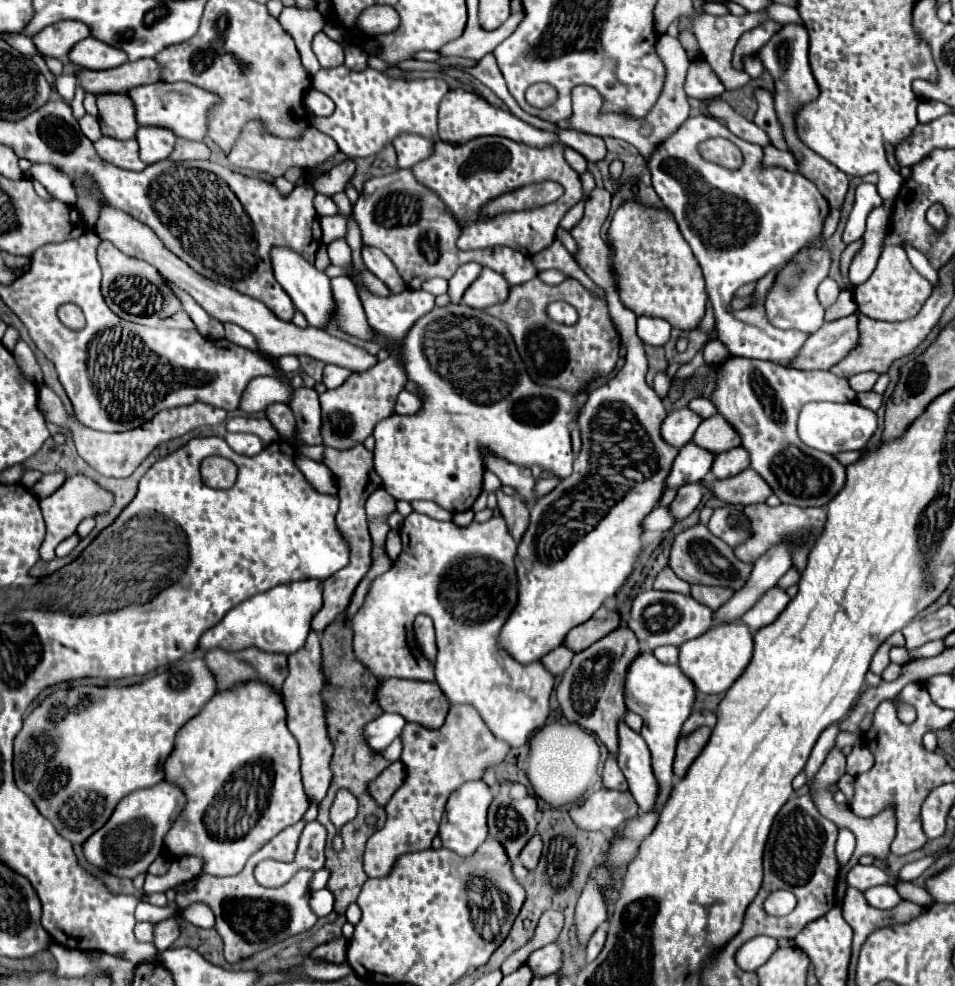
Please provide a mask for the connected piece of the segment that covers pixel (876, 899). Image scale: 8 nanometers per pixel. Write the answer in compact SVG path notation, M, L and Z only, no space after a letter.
M873 886L873 888L865 890L863 894L865 894L865 900L873 908L881 908L881 910L895 908L901 902L901 896L897 894L897 890L893 886Z

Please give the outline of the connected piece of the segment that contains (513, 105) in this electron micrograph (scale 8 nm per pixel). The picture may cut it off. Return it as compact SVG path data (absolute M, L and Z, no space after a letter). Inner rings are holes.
M487 54L479 64L475 64L475 66L471 68L471 76L475 76L481 84L485 84L487 88L491 88L491 90L493 90L493 92L507 104L507 108L509 108L517 118L529 122L531 126L543 128L543 130L555 130L555 128L557 128L555 124L543 122L543 120L539 120L539 118L535 118L535 116L529 116L527 112L523 112L523 110L519 108L517 102L513 102L511 94L507 92L505 80L503 80L503 76L501 76L501 72L499 72L499 68L497 68L497 64L495 64L493 54Z

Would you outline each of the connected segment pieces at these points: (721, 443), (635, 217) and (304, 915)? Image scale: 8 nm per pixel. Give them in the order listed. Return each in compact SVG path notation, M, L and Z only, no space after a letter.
M721 414L705 418L699 424L693 442L713 454L741 446L739 434L733 430L733 426L729 426L729 422L725 422L725 418L721 418Z
M637 200L623 202L611 222L609 242L613 248L613 270L617 276L621 302L635 312L635 316L659 316L673 328L691 330L705 314L705 280L699 262L693 258L689 244L681 236L673 214L667 208L655 208Z
M299 820L297 824L279 832L271 842L267 842L257 854L253 854L249 858L249 862L237 876L219 878L219 876L199 874L195 880L195 886L189 892L177 892L175 902L183 910L195 902L207 904L213 910L217 924L223 924L225 960L239 962L259 950L265 950L265 948L285 940L287 936L309 930L317 922L317 916L309 906L309 898L311 898L309 878L313 878L311 870L299 870L285 886L279 886L279 888L263 888L253 878L253 868L261 860L271 858L271 860L281 860L281 862L293 862L297 842L299 842L299 836L301 836L301 830L305 828L305 824L307 824L305 820Z

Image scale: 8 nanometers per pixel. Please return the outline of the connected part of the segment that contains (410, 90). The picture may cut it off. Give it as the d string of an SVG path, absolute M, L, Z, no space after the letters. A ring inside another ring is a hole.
M345 66L319 70L313 86L335 102L335 112L329 118L313 118L313 126L329 134L349 158L377 156L387 142L405 132L437 140L437 108L449 92L443 80L395 80L371 68L353 72Z

